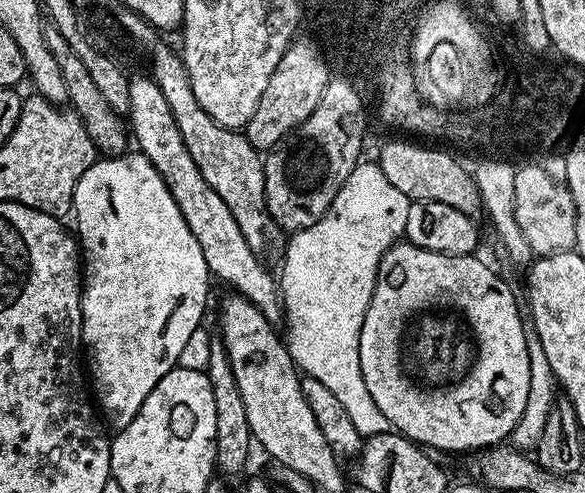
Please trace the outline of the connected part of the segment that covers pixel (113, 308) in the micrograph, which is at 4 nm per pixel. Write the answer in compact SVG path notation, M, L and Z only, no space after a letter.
M126 153L98 158L97 162L91 165L91 169L87 169L83 177L79 177L79 185L75 185L71 215L72 218L77 218L75 235L79 240L80 250L83 252L81 342L88 355L87 371L91 376L91 391L95 396L96 406L100 408L103 415L103 410L105 410L104 418L107 423L107 418L109 418L108 426L120 429L131 425L131 421L135 421L135 413L139 413L143 401L147 401L147 393L151 393L151 389L155 389L155 385L163 381L165 374L182 362L181 354L184 353L185 346L192 341L193 334L196 333L197 326L200 325L201 318L205 315L205 302L209 299L209 283L211 284L209 266L203 257L203 249L199 249L199 241L195 241L191 229L187 229L187 221L183 221L183 213L179 213L179 205L175 205L175 197L171 197L163 177L159 177L155 165L151 165L151 161L147 161L147 157L143 154Z

